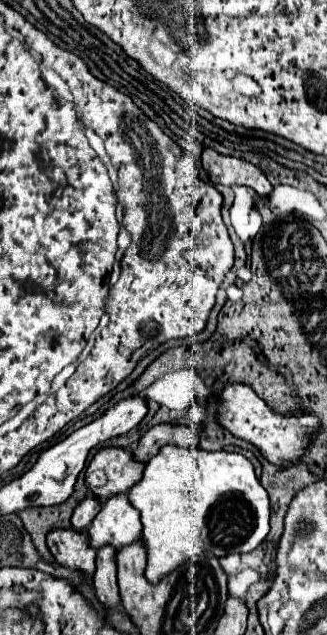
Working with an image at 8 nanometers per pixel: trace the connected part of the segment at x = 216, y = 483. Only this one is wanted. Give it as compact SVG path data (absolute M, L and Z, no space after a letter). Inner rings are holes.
M165 444L159 454L145 464L141 480L129 490L129 500L141 512L143 542L147 546L145 576L153 584L189 558L201 556L205 550L211 550L219 558L233 552L243 554L255 550L269 534L271 510L267 492L257 480L253 464L239 452L209 452L201 448L179 448L177 444Z

